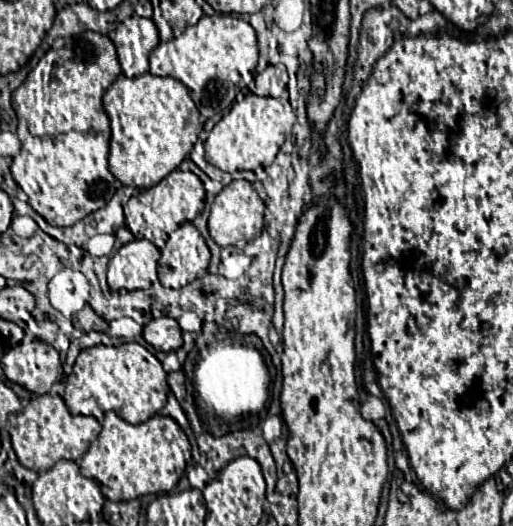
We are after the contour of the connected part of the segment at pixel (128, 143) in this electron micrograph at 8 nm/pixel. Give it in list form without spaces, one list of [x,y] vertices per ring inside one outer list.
[[[144,73],[128,79],[120,75],[104,95],[104,109],[110,117],[110,157],[108,165],[124,185],[148,189],[172,173],[192,151],[202,131],[200,113],[188,89],[174,77]]]

